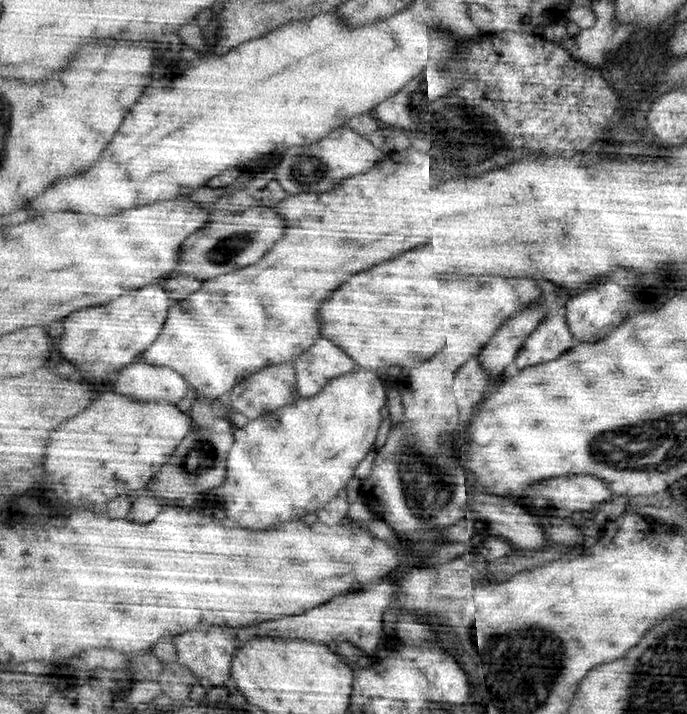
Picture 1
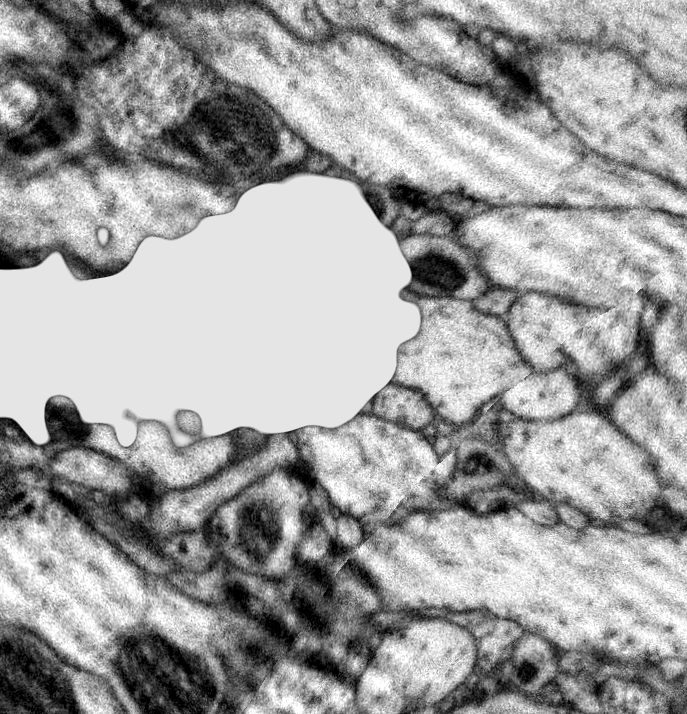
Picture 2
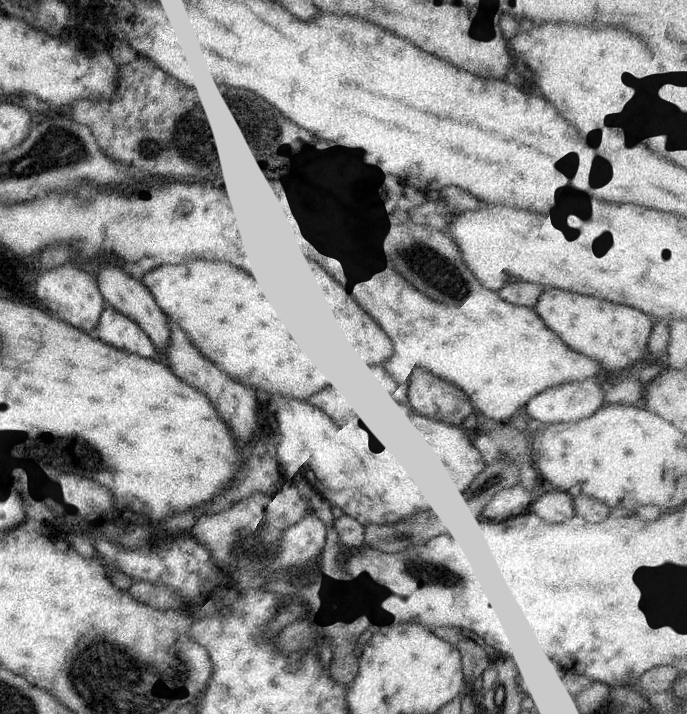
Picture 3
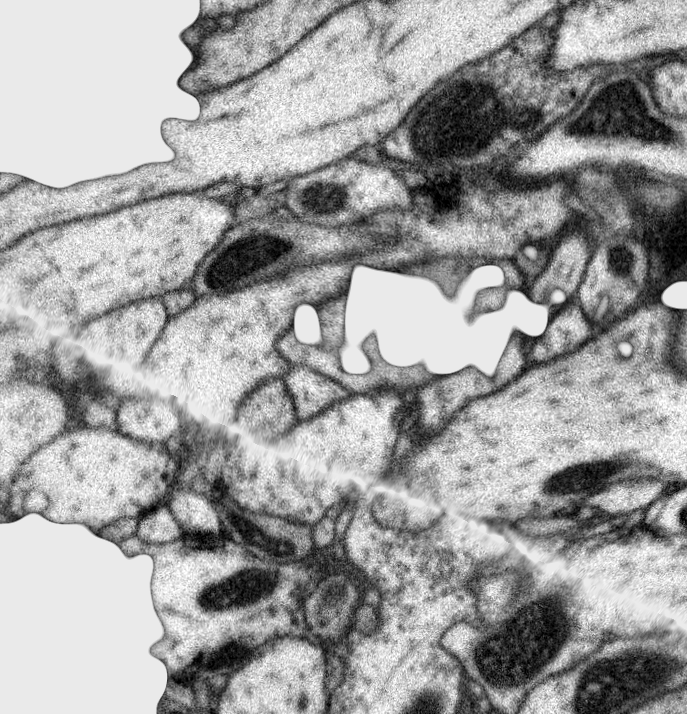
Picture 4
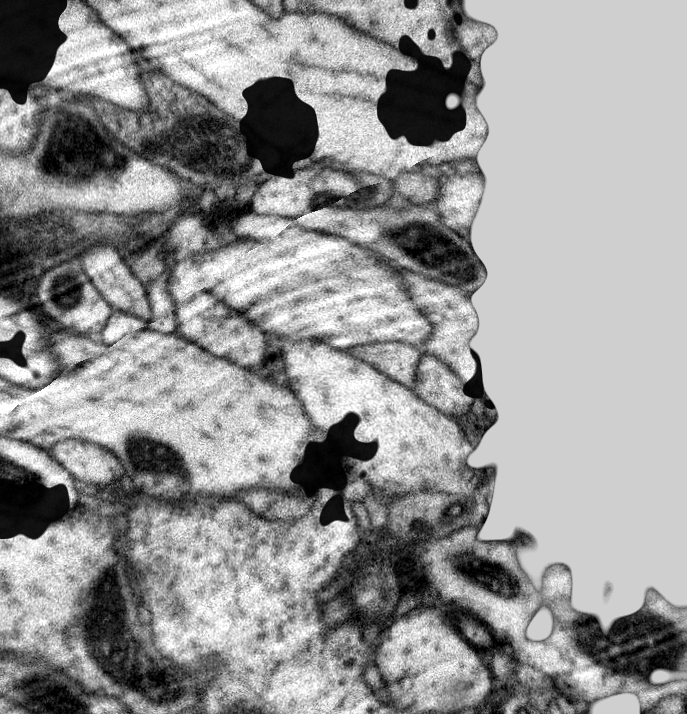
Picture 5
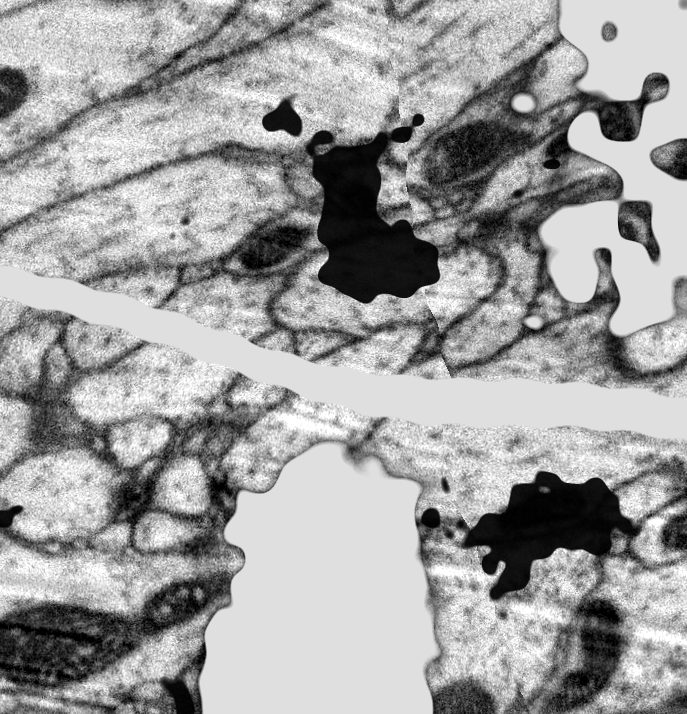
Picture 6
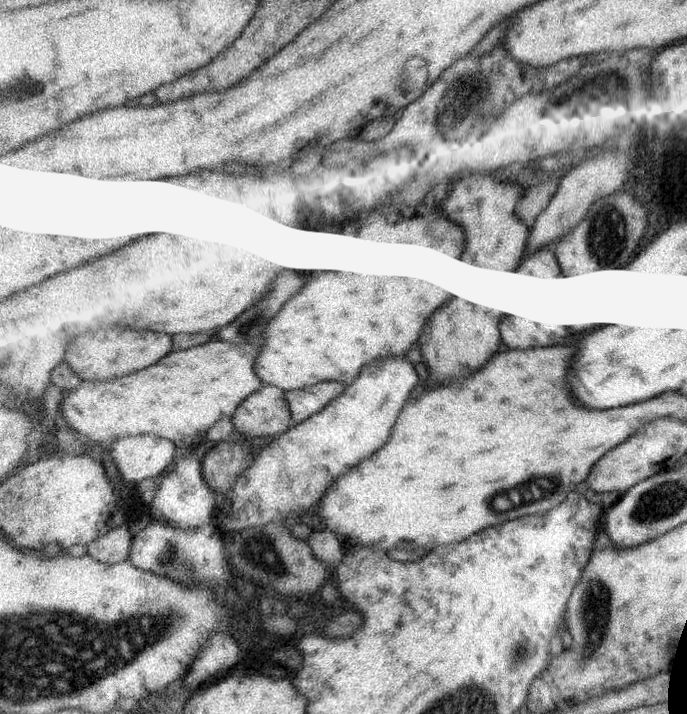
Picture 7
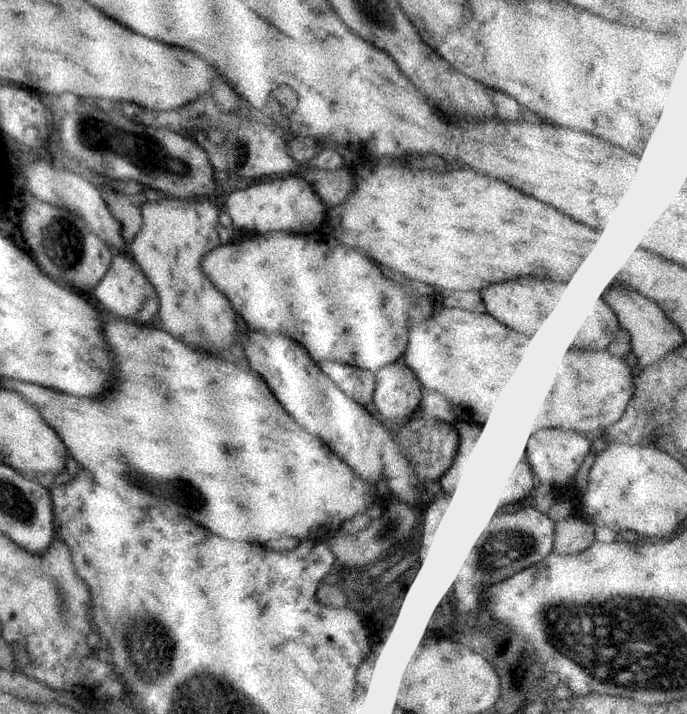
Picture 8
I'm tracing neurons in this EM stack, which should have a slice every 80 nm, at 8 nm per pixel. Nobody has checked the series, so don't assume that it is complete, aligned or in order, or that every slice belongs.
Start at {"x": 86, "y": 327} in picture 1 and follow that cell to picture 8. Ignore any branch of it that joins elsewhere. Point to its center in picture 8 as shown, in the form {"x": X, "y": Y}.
{"x": 540, "y": 307}

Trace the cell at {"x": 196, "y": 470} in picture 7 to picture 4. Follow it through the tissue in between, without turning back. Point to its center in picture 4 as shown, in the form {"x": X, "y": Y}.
{"x": 194, "y": 512}

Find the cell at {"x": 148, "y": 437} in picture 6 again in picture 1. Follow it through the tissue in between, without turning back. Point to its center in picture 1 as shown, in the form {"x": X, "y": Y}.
{"x": 141, "y": 380}

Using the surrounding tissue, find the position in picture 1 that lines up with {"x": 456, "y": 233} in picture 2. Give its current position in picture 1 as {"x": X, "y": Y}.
{"x": 222, "y": 210}

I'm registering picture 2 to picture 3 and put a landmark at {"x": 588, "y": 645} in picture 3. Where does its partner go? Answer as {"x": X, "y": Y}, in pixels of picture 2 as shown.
{"x": 599, "y": 639}

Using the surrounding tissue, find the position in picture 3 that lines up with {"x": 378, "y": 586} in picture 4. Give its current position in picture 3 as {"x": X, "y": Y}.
{"x": 292, "y": 595}

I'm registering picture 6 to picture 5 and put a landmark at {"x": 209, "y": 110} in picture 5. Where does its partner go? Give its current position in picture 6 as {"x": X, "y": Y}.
{"x": 469, "y": 113}

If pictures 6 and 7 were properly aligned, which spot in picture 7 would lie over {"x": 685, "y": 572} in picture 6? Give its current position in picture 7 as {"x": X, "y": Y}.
{"x": 668, "y": 544}

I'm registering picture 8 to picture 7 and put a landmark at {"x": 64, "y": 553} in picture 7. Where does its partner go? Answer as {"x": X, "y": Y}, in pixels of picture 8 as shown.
{"x": 622, "y": 539}

